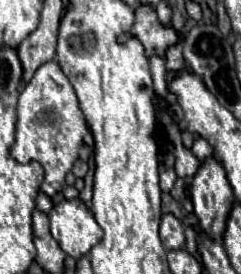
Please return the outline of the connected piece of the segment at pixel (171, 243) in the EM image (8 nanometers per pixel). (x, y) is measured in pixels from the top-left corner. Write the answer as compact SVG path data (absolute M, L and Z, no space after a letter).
M171 213L163 215L161 219L161 229L159 229L159 235L161 235L161 241L167 249L181 249L185 247L185 227L183 223L173 217Z

